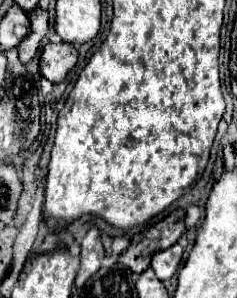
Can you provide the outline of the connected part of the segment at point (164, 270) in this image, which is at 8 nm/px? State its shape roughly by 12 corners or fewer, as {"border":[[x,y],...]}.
{"border":[[174,244],[152,256],[152,268],[160,280],[178,272],[182,246]]}

